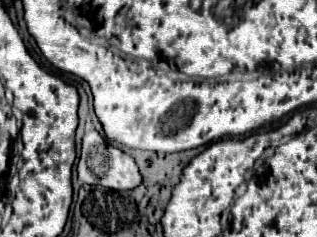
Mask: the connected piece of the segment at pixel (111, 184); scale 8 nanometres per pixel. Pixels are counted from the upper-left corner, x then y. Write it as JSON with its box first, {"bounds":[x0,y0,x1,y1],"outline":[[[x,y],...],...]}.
{"bounds":[78,129,142,191],"outline":[[[92,129],[82,139],[78,181],[114,191],[130,191],[142,183],[142,175],[130,155]]]}

